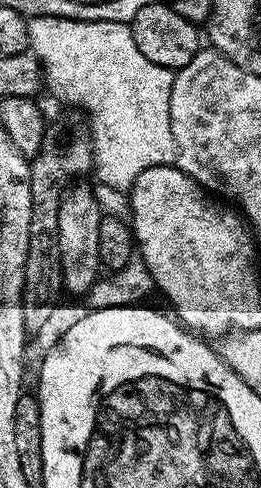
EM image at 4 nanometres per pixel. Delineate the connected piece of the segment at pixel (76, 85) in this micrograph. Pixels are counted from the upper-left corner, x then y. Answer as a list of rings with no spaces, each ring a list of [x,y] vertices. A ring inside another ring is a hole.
[[[32,17],[28,20],[28,34],[30,35],[29,51],[42,64],[42,74],[45,87],[50,88],[50,92],[58,100],[63,100],[66,106],[74,110],[81,110],[88,117],[90,125],[90,140],[94,143],[94,167],[93,175],[98,175],[98,180],[106,188],[123,188],[129,190],[133,188],[136,178],[144,174],[144,170],[149,168],[165,168],[175,163],[174,139],[172,138],[172,126],[170,125],[170,95],[172,94],[172,82],[174,72],[164,66],[156,66],[156,62],[148,62],[144,54],[136,46],[136,42],[130,37],[130,25],[120,22],[108,21],[72,21],[68,18],[60,17]]]

